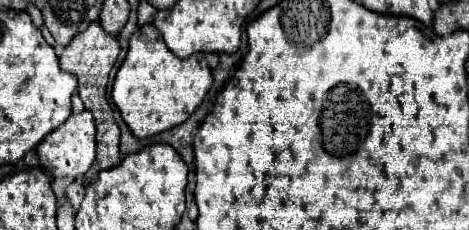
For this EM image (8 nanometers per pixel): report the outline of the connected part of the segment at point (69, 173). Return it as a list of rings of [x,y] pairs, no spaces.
[[[82,111],[78,115],[70,115],[66,123],[56,127],[42,143],[36,147],[40,167],[52,175],[52,177],[82,177],[90,165],[94,163],[94,153],[96,153],[96,127],[94,127],[94,117],[90,111]]]

